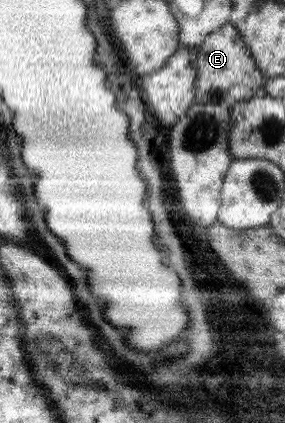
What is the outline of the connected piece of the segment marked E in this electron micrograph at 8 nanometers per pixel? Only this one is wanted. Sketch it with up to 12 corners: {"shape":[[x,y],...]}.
{"shape":[[231,23],[194,50],[194,104],[229,108],[266,78]]}

